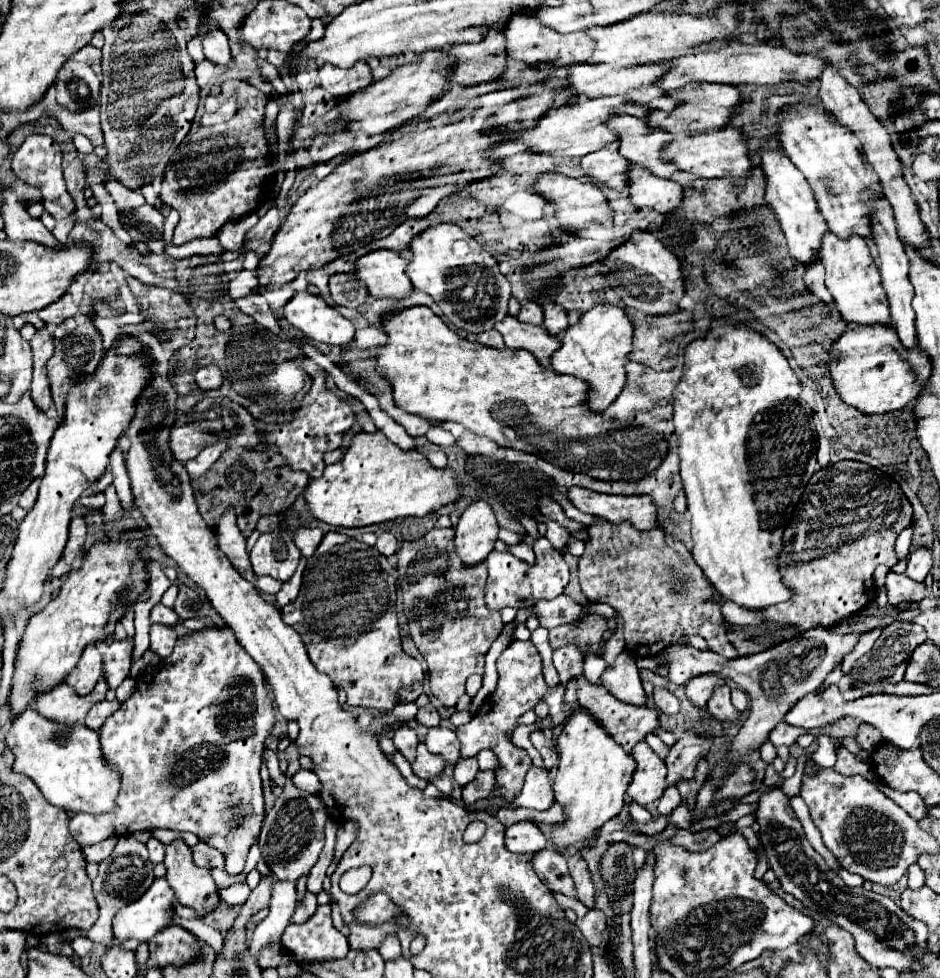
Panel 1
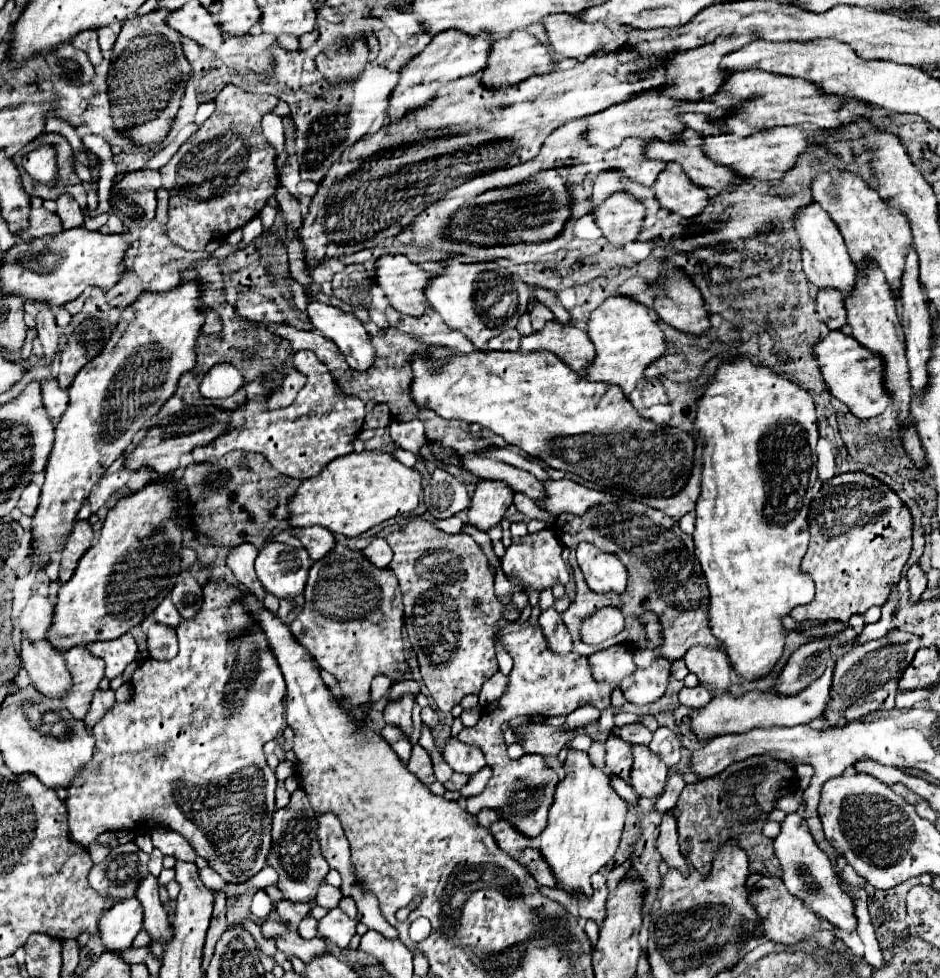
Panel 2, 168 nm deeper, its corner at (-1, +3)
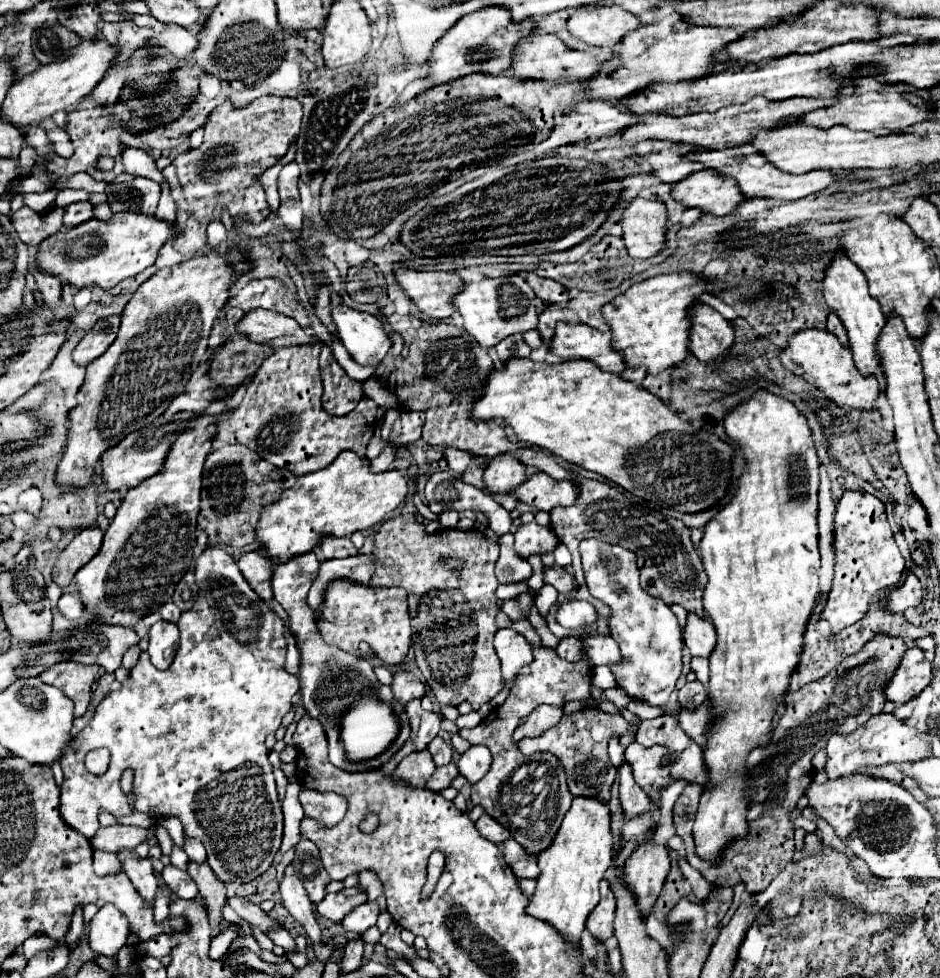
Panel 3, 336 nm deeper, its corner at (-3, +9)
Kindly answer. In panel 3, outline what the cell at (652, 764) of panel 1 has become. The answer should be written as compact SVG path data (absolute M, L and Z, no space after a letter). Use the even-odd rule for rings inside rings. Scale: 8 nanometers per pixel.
M631 743L625 749L625 763L631 765L635 783L639 787L649 785L669 785L669 751L661 745L643 747L639 743Z

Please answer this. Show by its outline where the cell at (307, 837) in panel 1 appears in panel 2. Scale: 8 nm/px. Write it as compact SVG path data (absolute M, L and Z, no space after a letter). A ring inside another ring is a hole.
M297 789L291 793L291 799L285 807L277 809L273 813L273 827L271 837L273 845L267 855L267 865L271 865L279 873L277 887L283 893L283 899L287 901L309 901L317 893L319 881L327 875L329 865L321 855L319 843L317 843L317 815L311 809L311 803L307 801L307 793Z

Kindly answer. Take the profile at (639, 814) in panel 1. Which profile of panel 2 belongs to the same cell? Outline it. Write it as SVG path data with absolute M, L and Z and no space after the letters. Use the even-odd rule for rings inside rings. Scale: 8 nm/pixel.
M608 773L609 777L611 777L611 785L631 805L631 807L637 807L639 805L639 797L635 795L635 791L625 783L625 781L618 776Z

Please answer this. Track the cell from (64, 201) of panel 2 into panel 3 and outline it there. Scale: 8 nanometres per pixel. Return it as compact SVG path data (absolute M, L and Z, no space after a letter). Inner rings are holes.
M79 201L79 203L71 203L69 207L65 207L65 219L63 225L69 227L77 227L77 223L85 223L89 219L93 219L93 205L89 201Z

